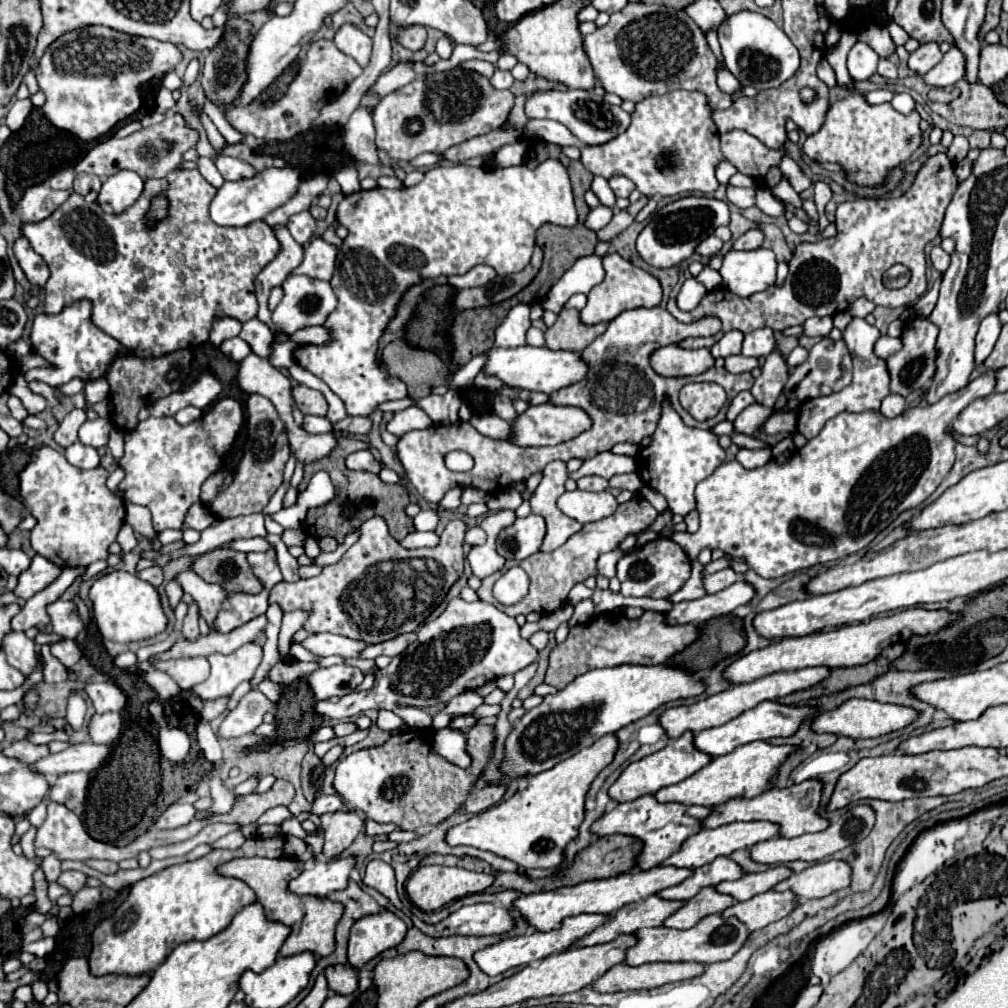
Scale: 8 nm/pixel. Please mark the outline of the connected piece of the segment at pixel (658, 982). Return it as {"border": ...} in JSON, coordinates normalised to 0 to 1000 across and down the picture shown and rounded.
{"border":[[[614,955],[606,959],[600,967],[596,967],[588,975],[588,979],[594,985],[650,981],[662,975],[672,975],[672,973],[693,969],[697,965],[699,965],[699,957],[695,955],[642,955],[634,959]]]}

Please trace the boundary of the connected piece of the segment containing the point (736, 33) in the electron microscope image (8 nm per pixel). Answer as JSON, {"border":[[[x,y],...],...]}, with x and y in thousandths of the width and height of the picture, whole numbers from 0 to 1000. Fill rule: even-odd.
{"border":[[[735,11],[723,15],[713,25],[713,43],[723,70],[733,78],[733,82],[747,84],[749,88],[773,86],[793,68],[793,53],[789,45],[783,41],[775,27],[771,27],[763,17],[753,13]]]}

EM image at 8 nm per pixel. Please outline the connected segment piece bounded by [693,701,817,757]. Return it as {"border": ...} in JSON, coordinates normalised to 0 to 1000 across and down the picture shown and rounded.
{"border":[[[757,695],[751,701],[735,707],[733,711],[721,715],[719,719],[713,721],[705,721],[705,723],[697,723],[695,727],[689,729],[689,741],[703,747],[705,751],[713,751],[719,747],[725,747],[729,741],[751,735],[751,733],[765,733],[765,731],[783,731],[787,729],[793,719],[797,717],[799,711],[807,709],[811,705],[811,701],[805,699],[797,699],[797,701],[787,701],[787,699],[777,699],[773,695]]]}

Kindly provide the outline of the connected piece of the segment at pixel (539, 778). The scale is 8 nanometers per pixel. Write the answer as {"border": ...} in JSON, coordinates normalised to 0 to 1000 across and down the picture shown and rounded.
{"border":[[[598,729],[586,741],[576,743],[568,751],[553,757],[551,761],[529,769],[523,781],[513,785],[509,791],[445,822],[443,836],[467,838],[479,844],[487,844],[521,862],[555,860],[561,852],[561,840],[572,830],[574,818],[580,813],[580,791],[584,779],[608,755],[612,743],[612,729]]]}

